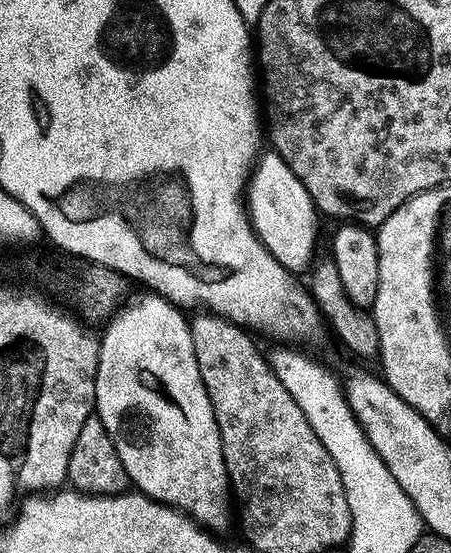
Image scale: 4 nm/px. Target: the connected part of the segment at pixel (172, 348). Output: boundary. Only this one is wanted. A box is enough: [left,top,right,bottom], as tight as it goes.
[95,292,232,532]

